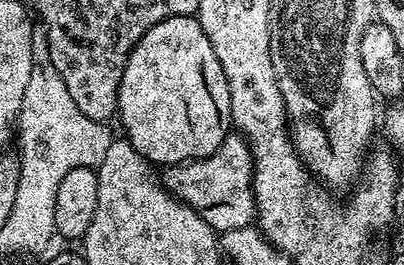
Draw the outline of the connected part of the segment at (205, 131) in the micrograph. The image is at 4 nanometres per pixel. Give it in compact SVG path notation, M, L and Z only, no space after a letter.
M195 16L168 17L162 23L150 27L146 35L134 47L122 71L122 83L118 91L118 121L124 124L123 136L149 163L156 167L180 165L183 161L197 161L214 155L233 128L230 111L230 87Z

